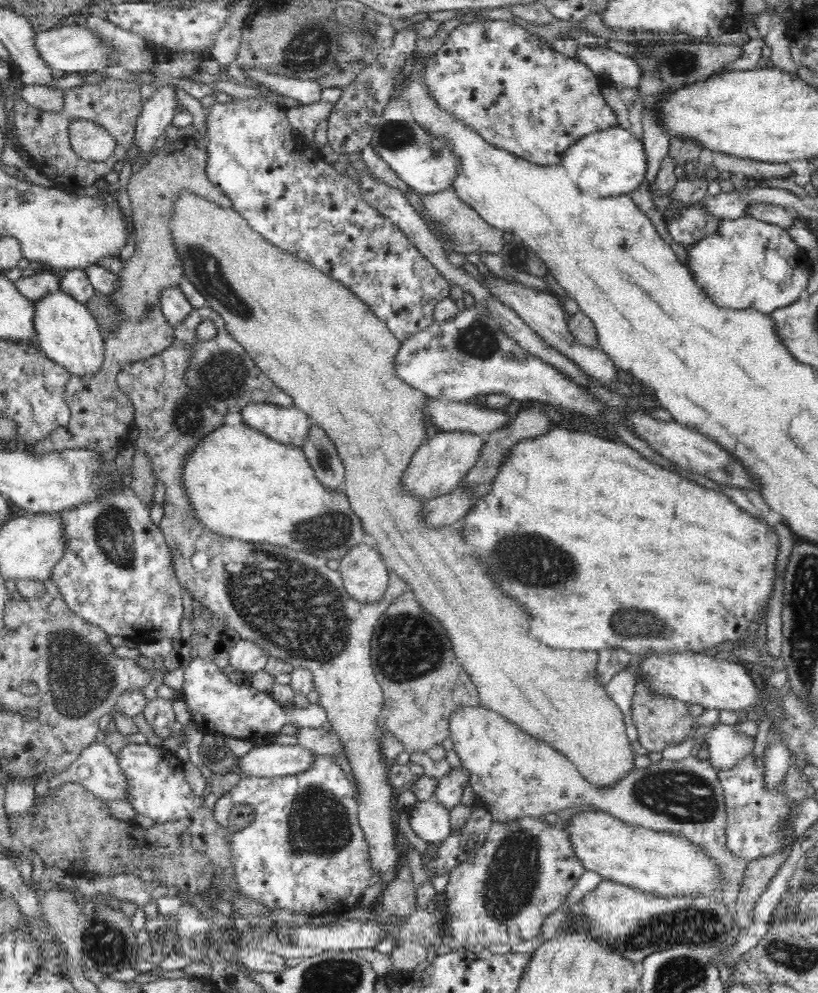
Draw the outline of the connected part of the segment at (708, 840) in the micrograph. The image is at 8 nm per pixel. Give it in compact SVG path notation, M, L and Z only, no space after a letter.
M482 705L455 710L449 720L449 738L462 767L469 773L476 801L486 803L493 822L540 819L548 813L592 806L630 825L684 837L719 868L722 889L719 896L736 914L737 896L746 878L748 862L737 858L727 845L723 786L717 776L719 772L708 759L688 757L682 762L661 759L647 768L635 768L611 786L598 787L586 781L565 755Z

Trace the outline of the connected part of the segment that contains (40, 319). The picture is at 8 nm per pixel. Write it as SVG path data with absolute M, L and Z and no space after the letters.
M61 291L33 302L36 342L50 360L72 374L94 374L102 366L104 341L101 328L86 305Z

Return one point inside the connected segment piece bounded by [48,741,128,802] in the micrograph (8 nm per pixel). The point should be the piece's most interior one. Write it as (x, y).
(97, 769)

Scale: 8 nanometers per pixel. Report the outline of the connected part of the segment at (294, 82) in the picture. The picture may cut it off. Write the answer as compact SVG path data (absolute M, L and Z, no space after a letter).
M250 71L246 76L269 86L271 91L299 100L303 105L319 101L322 87L316 80L302 80L268 72Z

